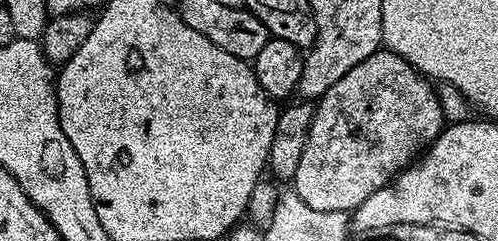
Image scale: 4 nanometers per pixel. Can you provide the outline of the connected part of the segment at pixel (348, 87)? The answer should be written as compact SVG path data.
M379 49L376 53L372 53L372 57L364 57L364 61L360 61L360 65L356 65L354 69L348 69L348 73L344 73L344 77L340 77L340 81L336 81L336 85L332 85L332 89L328 89L317 100L312 117L312 129L308 133L308 145L304 145L304 157L300 157L300 166L296 168L296 177L292 180L292 190L312 209L353 213L360 205L364 205L364 201L368 201L368 197L372 197L372 193L376 193L376 189L389 183L405 167L415 162L433 143L435 137L442 132L444 126L442 103L438 100L433 86L435 87L435 84L427 76L396 53Z

